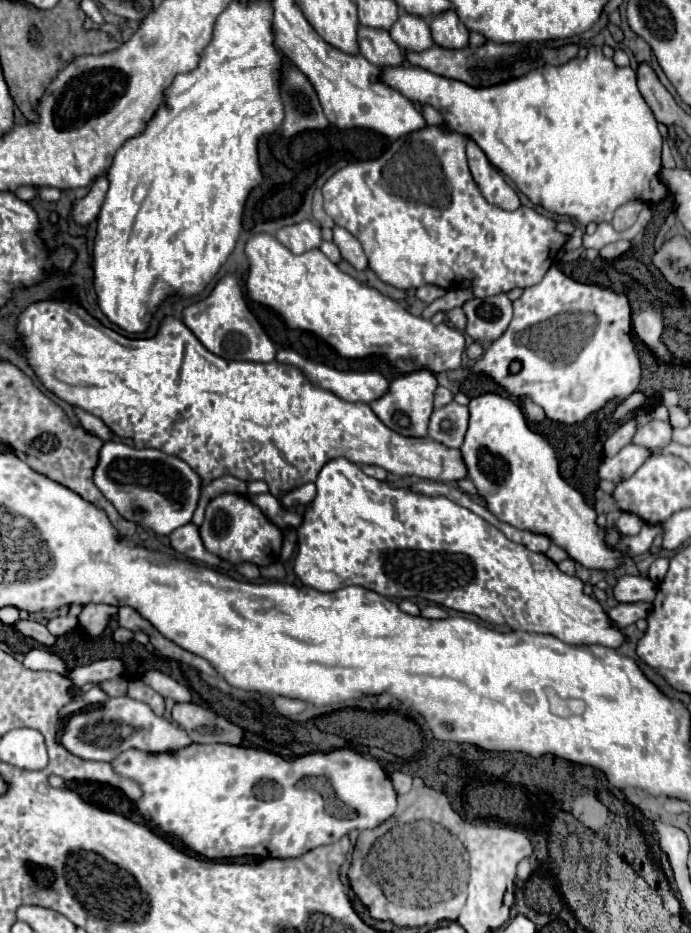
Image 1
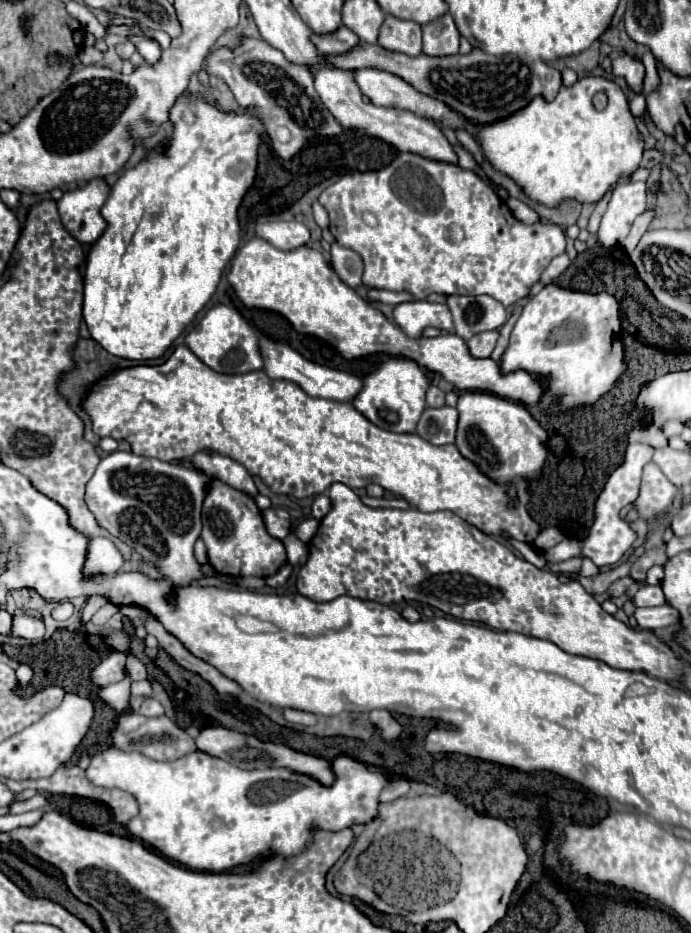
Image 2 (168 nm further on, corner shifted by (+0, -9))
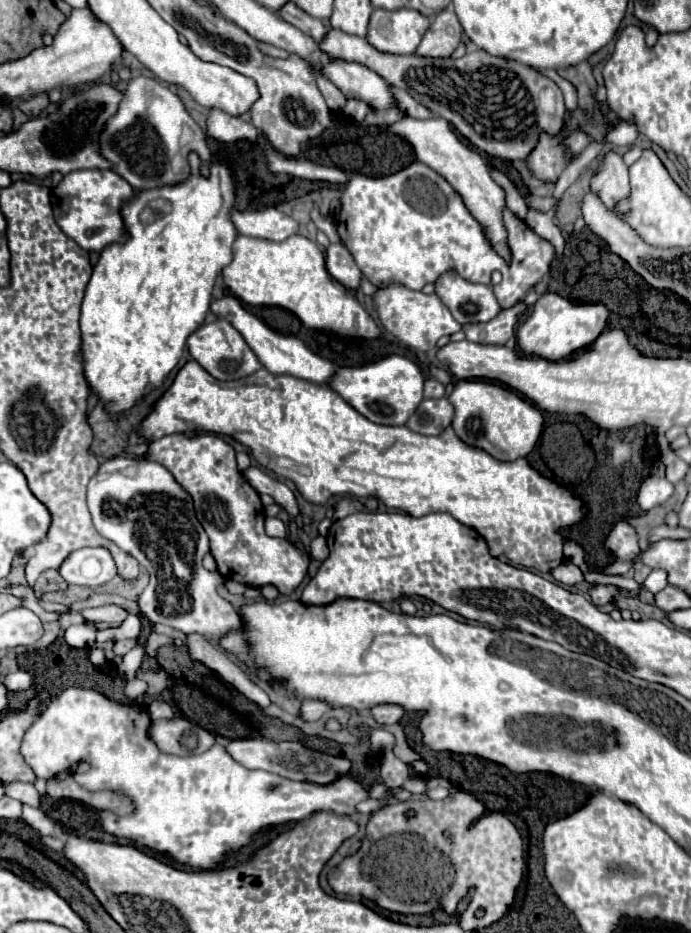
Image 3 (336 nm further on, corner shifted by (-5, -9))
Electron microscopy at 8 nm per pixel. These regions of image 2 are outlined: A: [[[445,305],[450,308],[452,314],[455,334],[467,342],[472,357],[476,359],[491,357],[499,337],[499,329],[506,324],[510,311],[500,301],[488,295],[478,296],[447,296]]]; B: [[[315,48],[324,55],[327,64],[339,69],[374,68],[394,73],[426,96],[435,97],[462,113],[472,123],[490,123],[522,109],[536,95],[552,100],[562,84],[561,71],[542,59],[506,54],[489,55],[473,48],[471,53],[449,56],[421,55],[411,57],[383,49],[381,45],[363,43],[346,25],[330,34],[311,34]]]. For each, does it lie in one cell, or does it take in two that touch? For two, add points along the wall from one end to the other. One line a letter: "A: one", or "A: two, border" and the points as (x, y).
A: two, border (498, 330), (478, 332), (466, 341)
B: two, border (360, 41), (344, 53), (324, 55)

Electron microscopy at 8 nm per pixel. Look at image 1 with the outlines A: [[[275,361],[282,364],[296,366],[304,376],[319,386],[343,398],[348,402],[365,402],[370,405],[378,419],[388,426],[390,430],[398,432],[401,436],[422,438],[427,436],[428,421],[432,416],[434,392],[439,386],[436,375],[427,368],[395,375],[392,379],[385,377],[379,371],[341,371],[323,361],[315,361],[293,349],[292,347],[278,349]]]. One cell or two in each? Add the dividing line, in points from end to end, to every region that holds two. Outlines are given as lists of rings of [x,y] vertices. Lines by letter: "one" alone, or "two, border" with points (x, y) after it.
A: two, border (389, 379), (385, 391), (369, 404)

